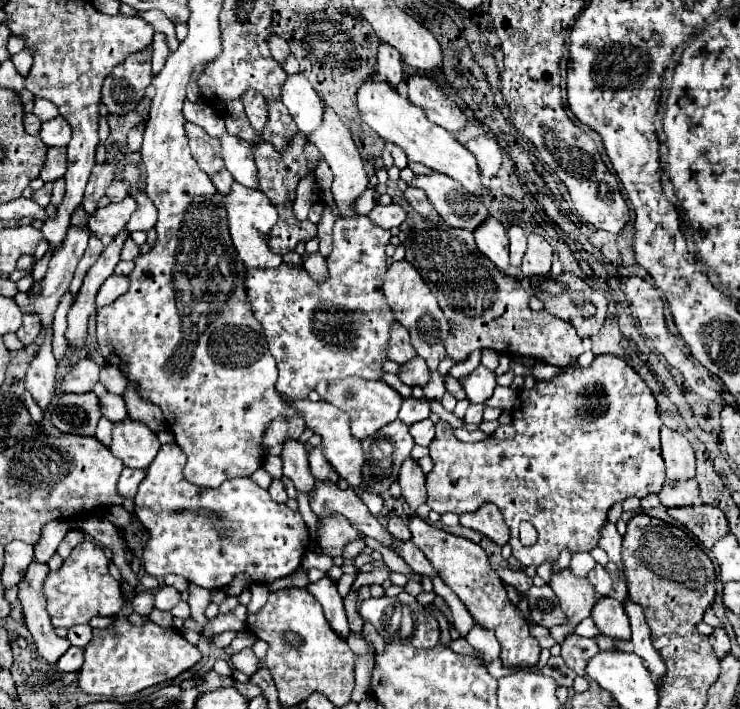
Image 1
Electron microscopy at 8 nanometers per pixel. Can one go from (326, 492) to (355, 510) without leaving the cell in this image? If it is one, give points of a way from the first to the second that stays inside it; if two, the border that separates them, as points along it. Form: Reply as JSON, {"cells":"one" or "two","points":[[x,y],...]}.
{"cells":"one","points":[[343,499]]}

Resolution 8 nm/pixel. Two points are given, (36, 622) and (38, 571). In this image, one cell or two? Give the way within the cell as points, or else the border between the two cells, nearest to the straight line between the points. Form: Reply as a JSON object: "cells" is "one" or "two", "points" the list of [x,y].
{"cells":"one","points":[[35,597]]}

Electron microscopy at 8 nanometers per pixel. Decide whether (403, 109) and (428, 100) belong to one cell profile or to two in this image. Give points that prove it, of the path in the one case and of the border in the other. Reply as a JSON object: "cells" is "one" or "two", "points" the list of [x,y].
{"cells":"two","points":[[408,98],[411,104],[423,109],[425,116],[431,122],[455,135]]}

